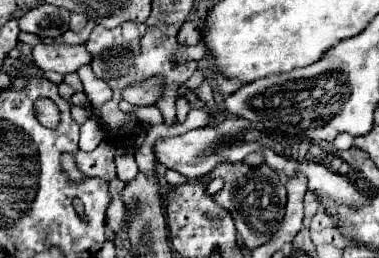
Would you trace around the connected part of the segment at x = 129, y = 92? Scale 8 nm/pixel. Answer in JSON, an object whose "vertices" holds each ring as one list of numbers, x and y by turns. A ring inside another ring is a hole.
{"vertices":[[159,76,149,78,149,80,141,82,141,84,129,84,123,90,123,100,133,104,135,108,155,106,163,98,163,86,165,86,165,80,159,78]]}

